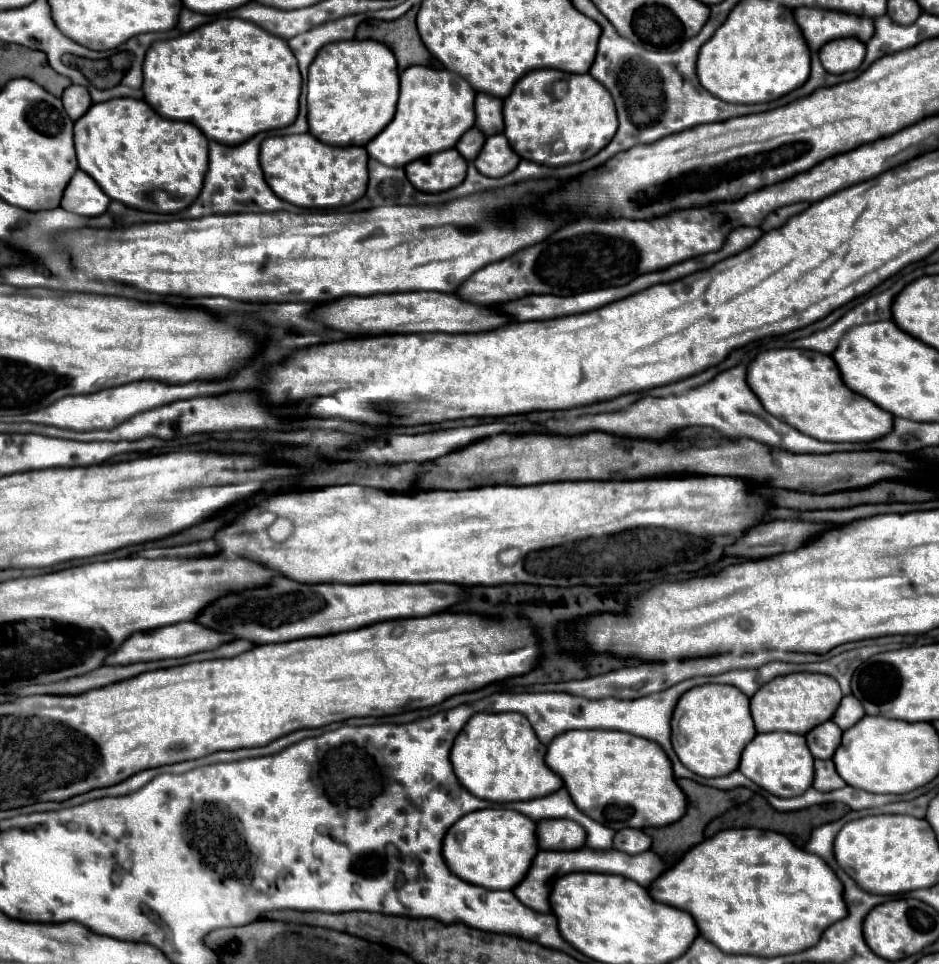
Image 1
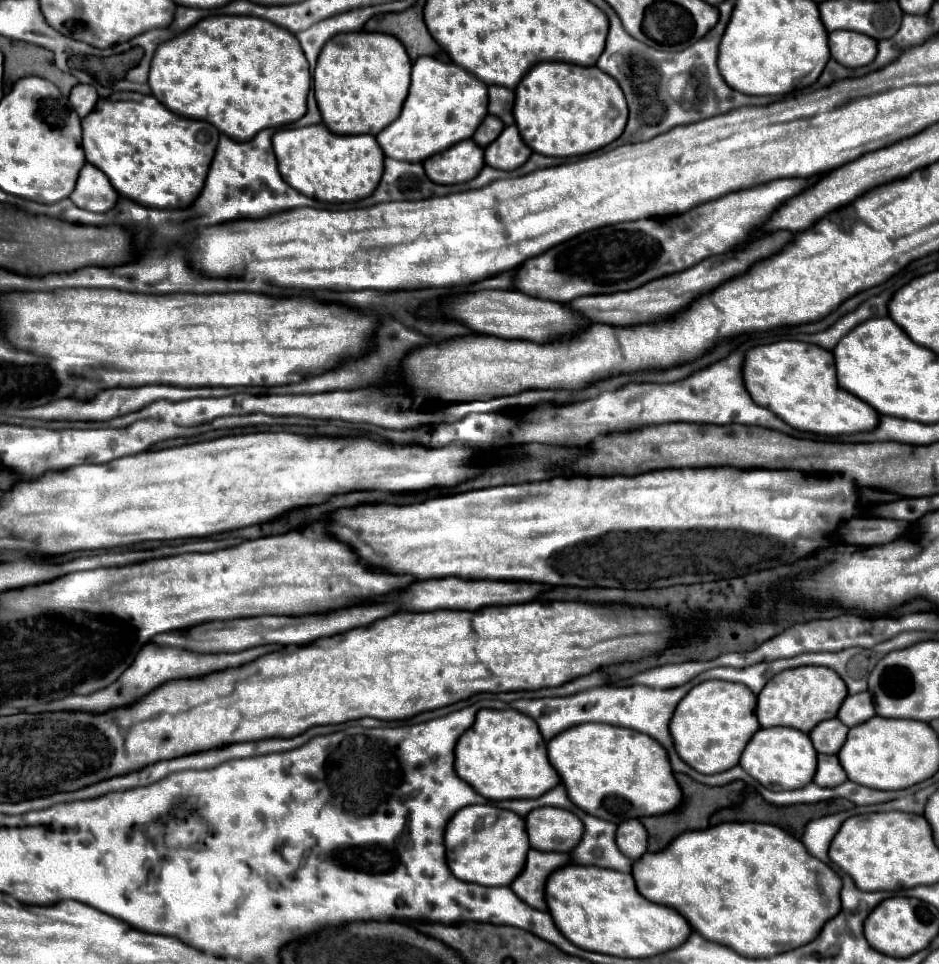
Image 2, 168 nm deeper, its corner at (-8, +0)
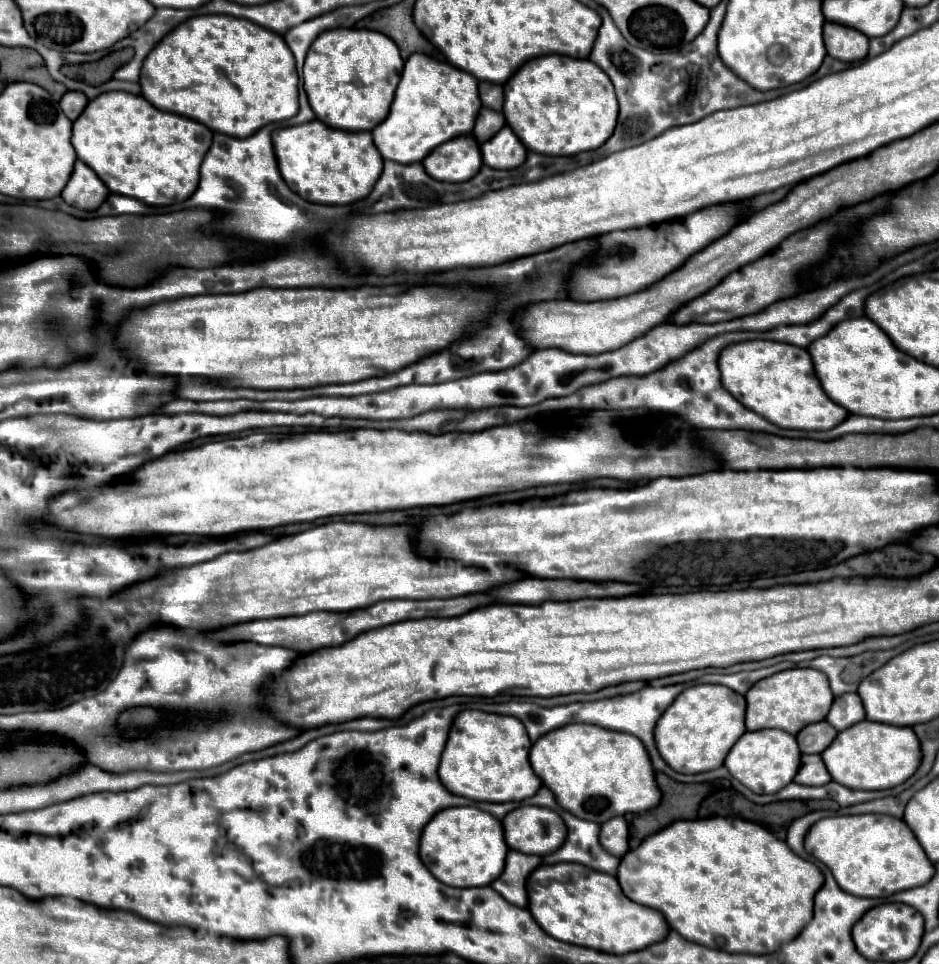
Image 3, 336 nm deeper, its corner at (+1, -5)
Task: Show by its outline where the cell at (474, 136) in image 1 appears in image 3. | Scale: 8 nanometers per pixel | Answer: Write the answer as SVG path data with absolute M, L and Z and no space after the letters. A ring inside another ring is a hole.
M482 108L478 118L476 118L476 126L474 126L474 138L482 144L486 142L488 138L492 138L502 126L504 126L504 114L502 112L496 112L496 110L488 110L488 108Z

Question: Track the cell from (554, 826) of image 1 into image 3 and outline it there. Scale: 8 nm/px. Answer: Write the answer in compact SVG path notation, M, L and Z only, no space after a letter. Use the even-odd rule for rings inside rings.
M520 806L502 818L504 840L512 850L546 856L560 848L566 838L562 818L548 808Z

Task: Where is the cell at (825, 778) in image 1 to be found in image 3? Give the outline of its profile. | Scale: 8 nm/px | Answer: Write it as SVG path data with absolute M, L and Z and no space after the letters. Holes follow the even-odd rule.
M804 754L802 756L802 766L800 766L794 782L804 784L804 786L824 786L830 780L832 778L818 754L812 754L812 756Z

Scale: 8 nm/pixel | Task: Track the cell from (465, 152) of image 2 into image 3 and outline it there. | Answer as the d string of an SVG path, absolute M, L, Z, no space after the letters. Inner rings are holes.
M464 134L460 138L452 138L452 142L440 144L436 150L432 150L432 154L428 154L428 158L424 158L424 168L436 180L442 180L442 182L466 182L472 176L476 176L478 170L482 168L480 146L472 138L472 134Z

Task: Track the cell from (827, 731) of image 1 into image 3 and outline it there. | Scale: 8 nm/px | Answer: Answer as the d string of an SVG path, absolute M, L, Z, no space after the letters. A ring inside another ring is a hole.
M826 720L808 724L796 736L800 752L802 754L822 754L832 744L832 740L836 738L836 734L838 732Z

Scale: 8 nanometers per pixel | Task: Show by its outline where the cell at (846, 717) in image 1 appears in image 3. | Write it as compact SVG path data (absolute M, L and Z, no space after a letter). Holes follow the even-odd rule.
M842 694L838 696L834 702L832 702L832 708L826 716L826 720L840 732L844 730L846 726L852 726L860 720L864 720L866 714L864 714L864 706L860 702L860 696L858 694Z

